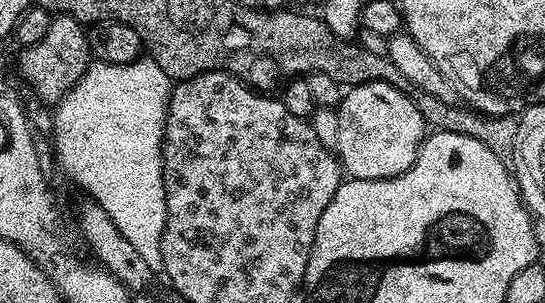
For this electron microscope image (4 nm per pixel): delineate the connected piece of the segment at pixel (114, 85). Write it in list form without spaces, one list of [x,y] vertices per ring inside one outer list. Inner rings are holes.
[[[94,61],[80,77],[78,84],[62,98],[62,102],[57,104],[56,110],[53,112],[52,140],[54,139],[54,151],[58,154],[59,165],[66,170],[68,178],[75,179],[86,190],[85,194],[103,207],[105,213],[108,213],[116,227],[120,229],[120,233],[128,239],[129,244],[136,249],[136,252],[140,253],[140,256],[151,266],[154,273],[162,271],[162,234],[166,224],[166,194],[164,193],[164,177],[162,176],[162,134],[166,128],[166,110],[170,108],[171,90],[171,79],[164,73],[164,69],[160,69],[160,65],[156,65],[152,61],[139,61],[128,65],[112,65],[111,63]]]

